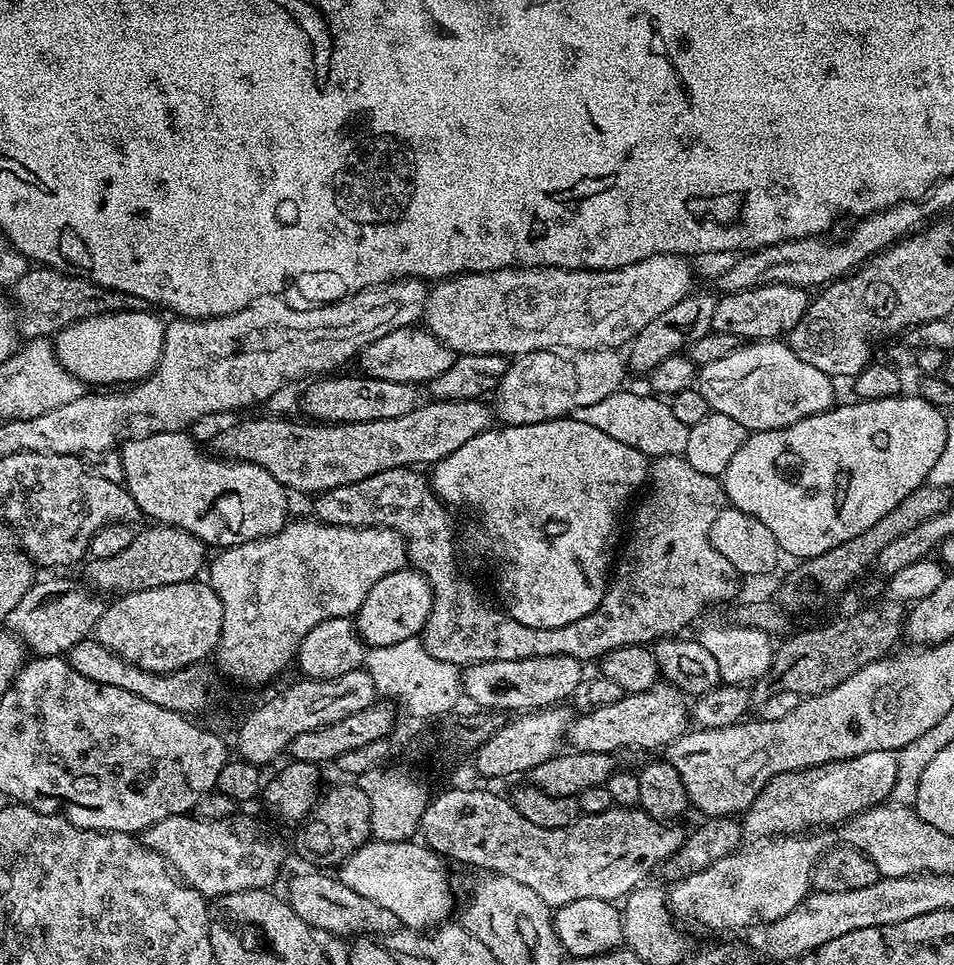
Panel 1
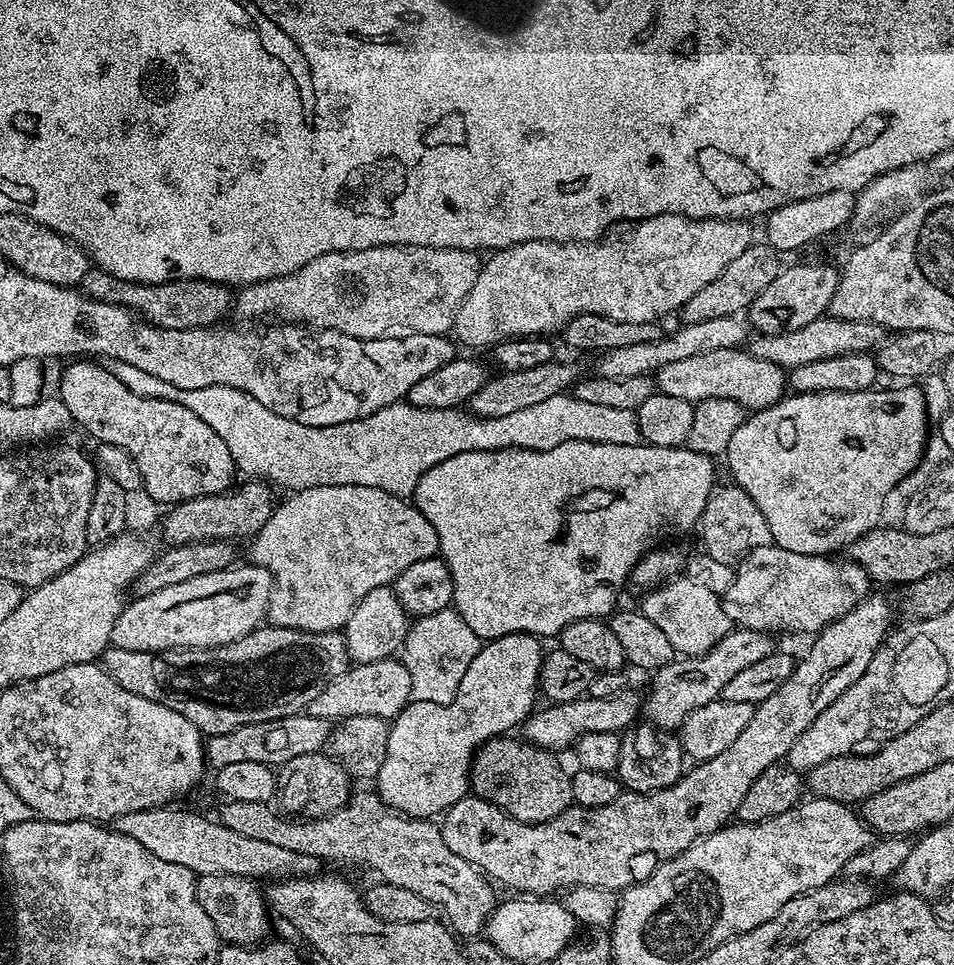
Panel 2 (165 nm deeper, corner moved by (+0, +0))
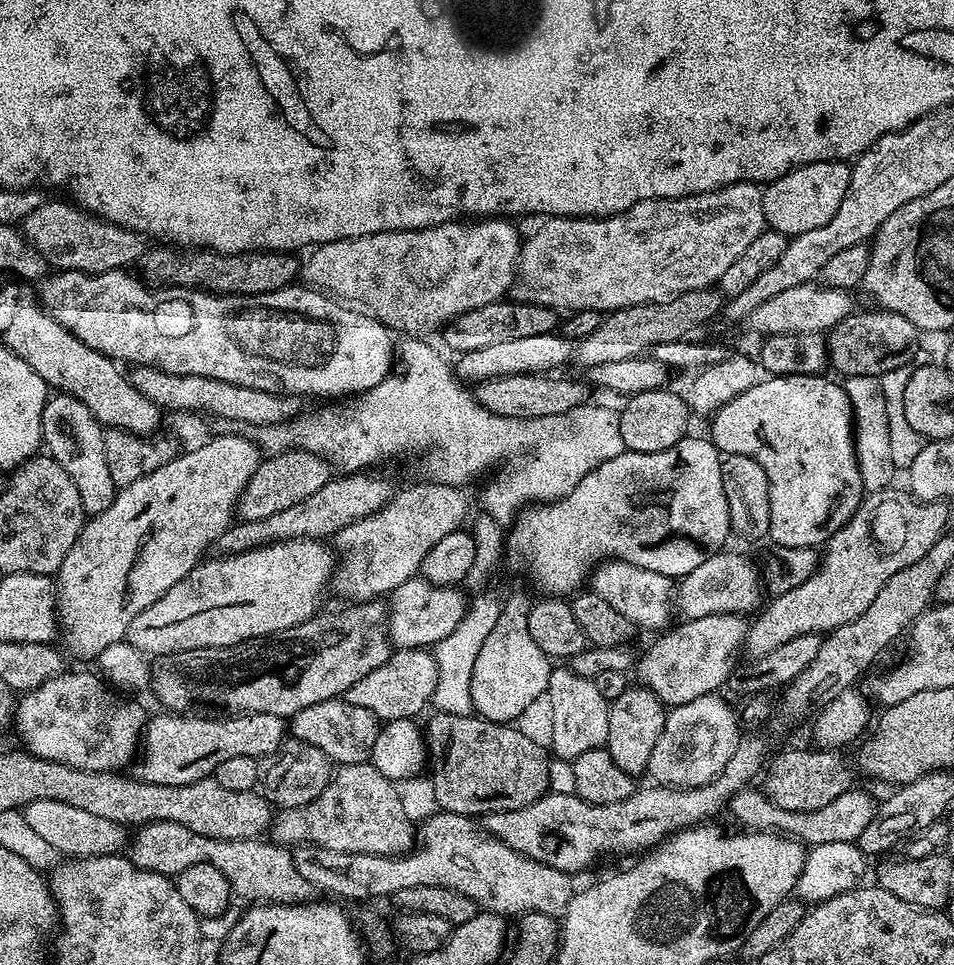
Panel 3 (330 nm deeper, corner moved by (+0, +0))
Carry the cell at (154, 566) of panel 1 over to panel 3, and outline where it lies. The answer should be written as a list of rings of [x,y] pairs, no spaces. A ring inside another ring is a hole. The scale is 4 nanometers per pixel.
[[[293,448],[291,452],[277,452],[261,459],[258,470],[246,484],[246,490],[240,495],[238,516],[240,520],[267,518],[269,514],[279,514],[289,506],[310,498],[317,490],[322,490],[326,482],[332,479],[334,469],[328,461],[313,452],[304,452]]]

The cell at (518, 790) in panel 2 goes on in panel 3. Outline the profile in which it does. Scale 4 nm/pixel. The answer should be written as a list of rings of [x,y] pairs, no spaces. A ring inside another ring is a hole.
[[[437,711],[433,715],[428,720],[428,729],[426,726],[422,733],[427,745],[430,768],[432,766],[432,796],[440,803],[439,807],[443,811],[480,818],[490,812],[522,810],[522,806],[538,802],[549,791],[550,756],[545,745],[526,738],[511,723],[488,721],[477,714],[455,716]]]

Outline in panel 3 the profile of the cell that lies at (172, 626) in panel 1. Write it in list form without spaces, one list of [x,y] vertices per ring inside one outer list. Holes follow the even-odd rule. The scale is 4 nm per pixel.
[[[287,540],[286,542],[267,544],[265,548],[246,550],[242,554],[205,559],[197,564],[194,570],[190,570],[190,574],[186,578],[182,578],[182,582],[178,582],[178,586],[170,586],[170,590],[166,590],[166,594],[162,594],[162,598],[158,598],[158,602],[154,602],[154,606],[146,606],[146,610],[142,610],[142,614],[138,614],[138,618],[134,618],[134,622],[130,622],[126,640],[136,647],[138,651],[144,653],[146,657],[159,658],[161,656],[172,656],[175,652],[185,652],[186,650],[234,646],[259,636],[269,636],[275,632],[290,630],[321,611],[320,599],[323,598],[324,591],[329,591],[334,569],[338,564],[337,557],[332,557],[333,549],[331,547],[328,549],[328,546],[323,540]]]

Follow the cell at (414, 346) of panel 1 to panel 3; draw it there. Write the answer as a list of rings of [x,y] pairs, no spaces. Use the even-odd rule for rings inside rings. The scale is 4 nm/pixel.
[[[128,270],[115,272],[65,272],[57,271],[56,276],[45,275],[38,284],[38,300],[46,311],[62,326],[66,326],[68,332],[74,334],[90,350],[98,350],[98,354],[109,356],[111,360],[123,362],[128,366],[145,364],[151,368],[162,370],[166,374],[182,374],[183,376],[201,376],[202,378],[218,378],[222,382],[230,382],[238,386],[250,386],[254,390],[266,390],[274,394],[286,394],[287,396],[348,396],[355,397],[362,392],[369,392],[374,386],[378,386],[393,371],[392,356],[394,360],[393,333],[385,328],[380,321],[373,316],[333,298],[326,292],[311,286],[289,286],[282,290],[274,290],[257,296],[217,296],[214,292],[201,292],[194,288],[169,288],[167,286],[149,286],[139,275]]]

